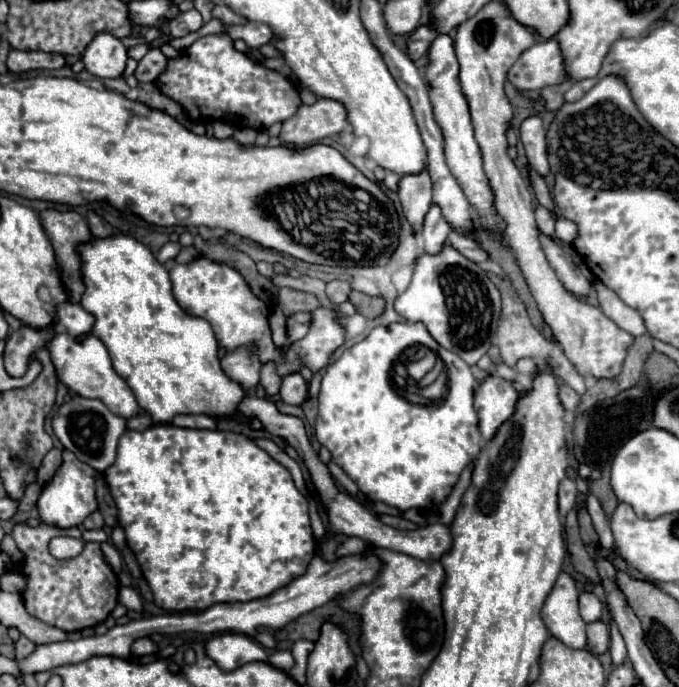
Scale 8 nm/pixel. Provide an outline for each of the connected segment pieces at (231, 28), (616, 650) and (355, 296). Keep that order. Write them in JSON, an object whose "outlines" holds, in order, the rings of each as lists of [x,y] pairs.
{"outlines":[[[[245,22],[245,24],[229,24],[225,26],[227,34],[237,40],[245,40],[249,48],[259,48],[263,44],[269,44],[273,40],[273,32],[263,22]]],[[[611,618],[610,627],[610,647],[609,652],[615,666],[622,664],[627,658],[627,649],[623,637],[621,636],[617,624]]],[[[353,290],[353,292],[349,294],[349,300],[351,300],[353,306],[357,308],[357,312],[363,314],[363,316],[367,316],[367,318],[377,318],[377,316],[381,316],[383,310],[385,310],[385,300],[383,300],[383,298],[367,296],[367,294],[357,292],[357,290]]]]}

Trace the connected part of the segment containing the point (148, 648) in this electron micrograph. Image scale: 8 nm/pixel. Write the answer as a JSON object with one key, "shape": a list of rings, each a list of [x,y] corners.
{"shape":[[[139,638],[131,646],[133,656],[147,656],[147,654],[155,654],[155,652],[157,652],[157,646],[151,638]]]}

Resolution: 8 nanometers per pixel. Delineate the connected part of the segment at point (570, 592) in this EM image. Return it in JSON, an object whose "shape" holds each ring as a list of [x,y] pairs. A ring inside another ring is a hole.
{"shape":[[[561,572],[551,594],[547,596],[547,602],[543,604],[541,618],[549,632],[559,638],[565,646],[581,650],[587,646],[585,636],[585,622],[579,616],[577,608],[579,592],[575,588],[575,582],[569,574]]]}

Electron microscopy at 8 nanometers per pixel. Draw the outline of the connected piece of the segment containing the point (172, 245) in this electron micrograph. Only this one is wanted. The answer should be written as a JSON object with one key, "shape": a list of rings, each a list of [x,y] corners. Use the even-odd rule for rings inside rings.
{"shape":[[[167,242],[167,244],[165,244],[161,250],[159,250],[157,260],[159,260],[161,264],[165,264],[167,260],[175,258],[175,256],[179,254],[179,250],[181,250],[181,244],[179,244],[179,242]]]}

